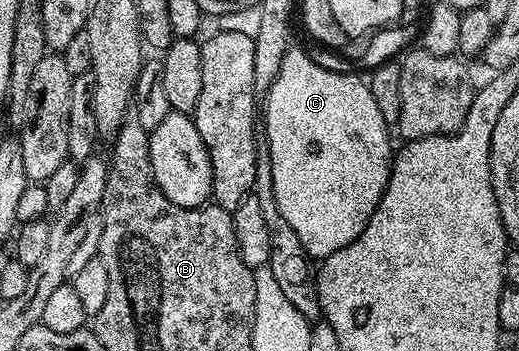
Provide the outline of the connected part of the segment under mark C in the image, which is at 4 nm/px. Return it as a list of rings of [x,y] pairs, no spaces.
[[[291,49],[281,61],[280,72],[277,73],[276,80],[273,81],[272,87],[267,93],[263,108],[261,120],[267,129],[269,156],[272,158],[273,195],[276,197],[277,208],[280,210],[281,217],[285,217],[285,220],[289,221],[290,228],[297,233],[301,239],[301,245],[308,254],[321,261],[326,255],[337,253],[337,249],[345,249],[345,245],[349,245],[363,232],[369,217],[373,217],[373,213],[385,193],[393,162],[391,135],[387,132],[390,131],[389,124],[382,119],[381,110],[374,101],[373,93],[363,79],[361,81],[357,76],[346,75],[343,71],[330,71],[329,68],[314,63],[305,52],[296,51],[296,49]]]

